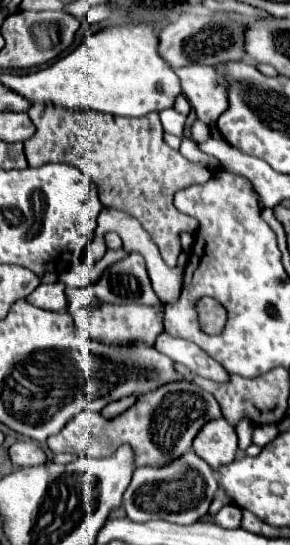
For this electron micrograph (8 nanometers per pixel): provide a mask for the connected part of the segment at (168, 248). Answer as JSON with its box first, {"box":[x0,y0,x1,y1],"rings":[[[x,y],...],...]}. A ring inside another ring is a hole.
{"box":[27,106,211,268],"rings":[[[31,106],[27,114],[35,124],[35,134],[27,138],[27,164],[37,168],[47,162],[61,162],[79,168],[99,188],[101,204],[135,216],[157,244],[165,264],[173,268],[181,252],[179,234],[193,232],[199,226],[191,216],[173,208],[173,196],[181,188],[205,184],[211,178],[211,170],[189,162],[163,142],[159,114],[151,112],[141,118],[99,112],[71,114],[53,106]]]}

